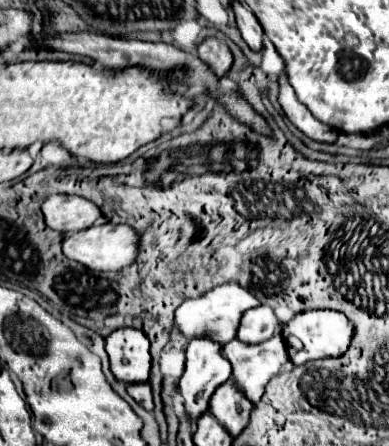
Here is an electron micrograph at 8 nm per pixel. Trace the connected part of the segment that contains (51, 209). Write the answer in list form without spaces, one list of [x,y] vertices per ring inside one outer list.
[[[55,194],[43,202],[45,224],[53,230],[85,230],[99,218],[99,206],[83,196]]]

